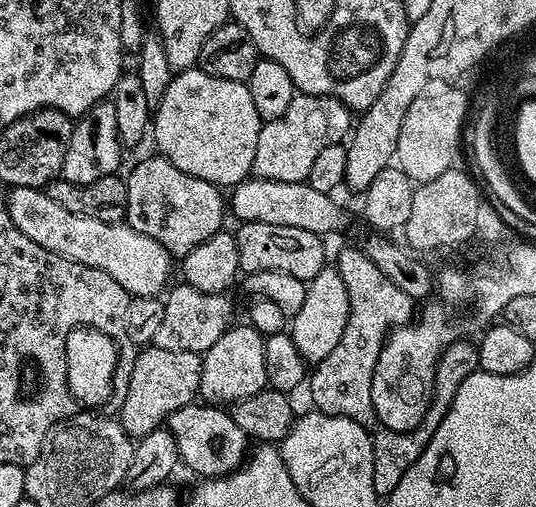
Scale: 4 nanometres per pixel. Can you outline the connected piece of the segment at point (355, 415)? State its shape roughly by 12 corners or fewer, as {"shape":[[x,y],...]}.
{"shape":[[359,247],[334,261],[350,295],[338,347],[310,373],[317,410],[372,431],[374,363],[414,300]]}

